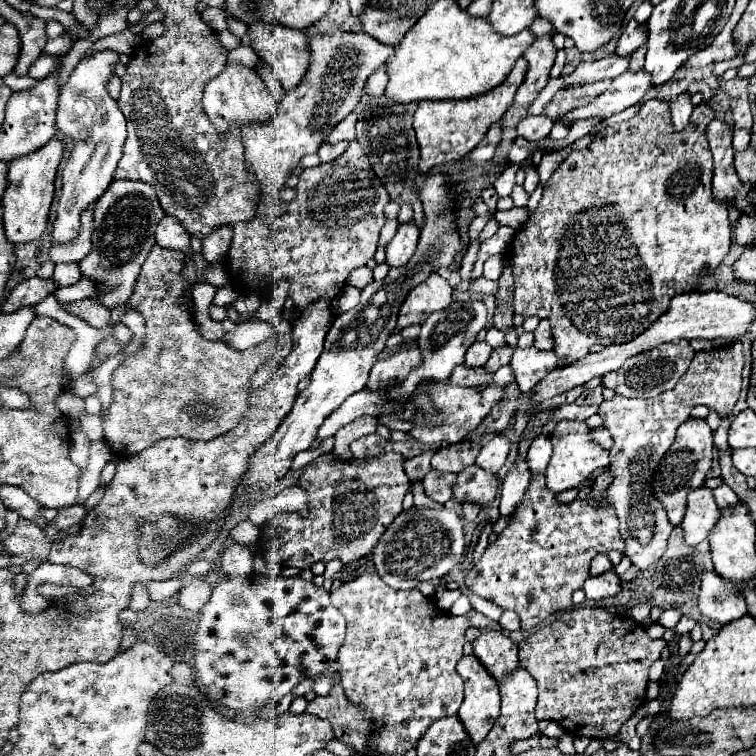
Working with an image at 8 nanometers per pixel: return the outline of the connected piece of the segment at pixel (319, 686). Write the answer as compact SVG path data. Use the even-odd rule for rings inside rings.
M321 673L321 675L317 675L317 681L315 681L313 691L315 691L317 695L327 695L327 693L331 691L331 687L333 687L333 679L331 679L331 677L333 677L331 673Z

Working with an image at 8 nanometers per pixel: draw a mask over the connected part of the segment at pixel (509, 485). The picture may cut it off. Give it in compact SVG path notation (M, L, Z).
M517 461L513 465L513 469L509 471L509 475L503 481L503 493L501 493L501 505L499 505L499 513L511 515L513 509L519 505L521 497L525 495L525 489L529 487L529 477L531 471L527 467L527 461Z

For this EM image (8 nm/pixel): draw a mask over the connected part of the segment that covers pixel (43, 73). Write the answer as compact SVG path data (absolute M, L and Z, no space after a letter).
M39 57L33 67L29 67L29 77L33 79L45 79L49 77L49 73L53 73L57 69L57 57Z

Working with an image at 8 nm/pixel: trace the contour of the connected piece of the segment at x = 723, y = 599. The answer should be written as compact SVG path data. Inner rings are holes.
M705 573L701 579L701 595L699 595L699 609L703 617L731 623L743 615L747 615L745 599L737 595L737 589L717 577L717 573Z

